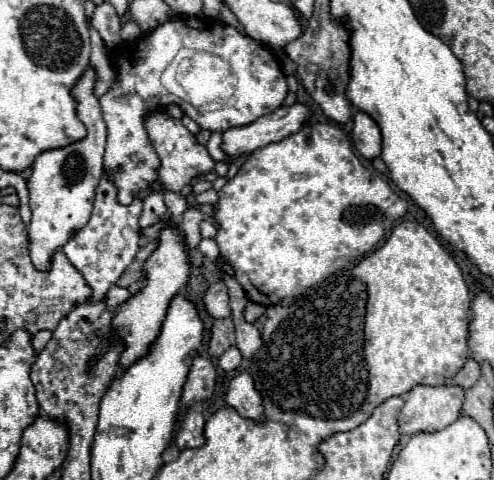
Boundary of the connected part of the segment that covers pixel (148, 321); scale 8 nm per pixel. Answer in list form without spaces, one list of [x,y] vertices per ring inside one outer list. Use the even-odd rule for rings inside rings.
[[[164,229],[158,241],[160,241],[160,247],[152,253],[152,257],[144,265],[148,285],[142,291],[138,291],[130,301],[126,301],[118,309],[118,313],[116,313],[114,321],[112,321],[114,329],[116,329],[116,335],[120,337],[120,341],[126,347],[122,357],[120,357],[120,365],[122,367],[128,367],[130,363],[140,359],[148,351],[150,343],[160,333],[160,325],[162,325],[162,321],[166,317],[168,303],[188,283],[188,277],[190,277],[190,267],[186,263],[188,255],[186,255],[186,249],[184,249],[184,243],[180,239],[178,229]]]

